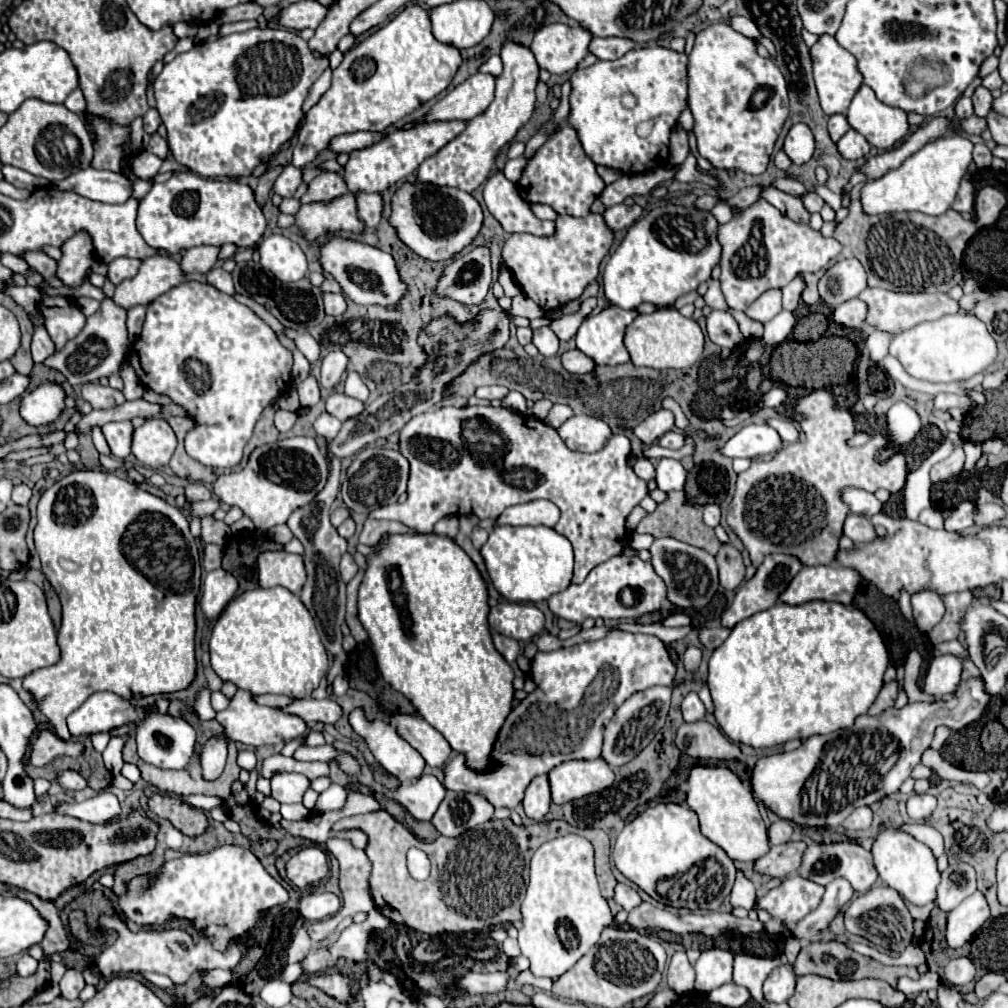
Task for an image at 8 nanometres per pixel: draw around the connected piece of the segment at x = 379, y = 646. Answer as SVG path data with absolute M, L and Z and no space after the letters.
M395 534L395 536L389 536L387 540L383 540L381 552L367 556L367 560L369 560L369 566L365 570L365 578L359 586L359 620L365 626L365 630L369 632L369 640L371 640L381 676L385 678L385 682L389 682L397 692L401 692L415 706L417 714L423 720L427 720L437 732L443 734L443 738L451 744L451 748L455 752L465 756L467 768L471 768L473 772L491 772L491 768L499 766L499 764L495 764L495 760L491 756L491 748L495 746L495 736L499 736L499 728L503 728L507 716L513 710L513 696L515 696L513 678L515 678L515 672L507 664L507 660L503 660L503 656L495 650L495 646L491 642L489 624L487 624L487 614L489 614L487 586L485 586L479 570L475 568L471 558L451 538L443 538L443 536L435 536L435 534L415 534L415 536Z

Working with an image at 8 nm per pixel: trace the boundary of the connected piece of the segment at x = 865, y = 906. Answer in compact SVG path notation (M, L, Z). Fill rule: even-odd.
M873 886L865 894L853 898L845 910L845 928L851 934L863 936L875 946L887 948L895 954L903 952L913 938L913 926L911 926L911 914L903 902L903 898L889 886Z

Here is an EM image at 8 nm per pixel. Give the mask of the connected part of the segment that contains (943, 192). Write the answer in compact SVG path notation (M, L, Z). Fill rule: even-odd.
M957 134L925 144L899 168L893 168L881 178L865 182L859 198L863 212L869 216L885 212L923 212L929 216L939 216L947 212L959 192L961 178L967 174L967 166L971 164L971 150L973 144Z

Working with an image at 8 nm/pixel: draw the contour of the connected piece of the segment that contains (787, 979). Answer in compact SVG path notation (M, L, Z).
M787 966L775 968L763 984L765 1000L775 1002L775 1004L787 1002L795 994L795 980L797 980L797 976L793 974L791 968L787 968Z

